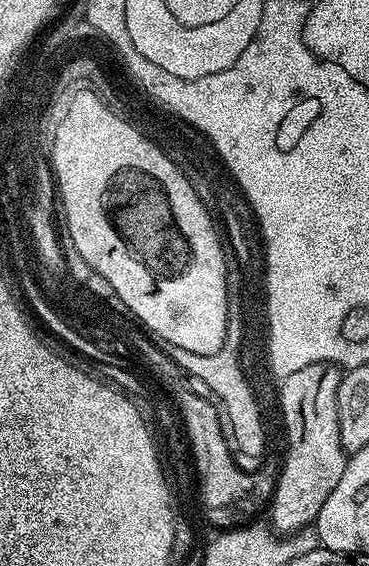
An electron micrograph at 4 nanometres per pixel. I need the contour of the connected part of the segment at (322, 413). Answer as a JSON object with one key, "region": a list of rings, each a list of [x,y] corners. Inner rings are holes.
{"region":[[[310,365],[282,378],[279,409],[287,428],[287,458],[281,461],[281,472],[275,482],[273,500],[269,505],[270,524],[274,532],[288,535],[310,526],[325,507],[325,499],[345,475],[347,458],[341,443],[337,419],[337,391],[341,369],[338,365]]]}

